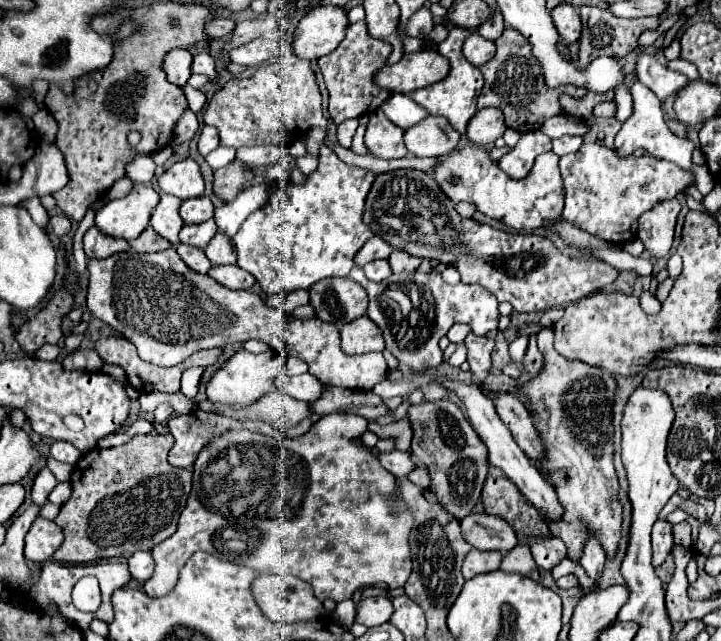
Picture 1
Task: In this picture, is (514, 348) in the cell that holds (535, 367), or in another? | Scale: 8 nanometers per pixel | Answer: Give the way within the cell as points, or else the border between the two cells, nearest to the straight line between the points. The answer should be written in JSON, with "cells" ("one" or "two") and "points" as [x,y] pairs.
{"cells":"two","points":[[521,367],[523,357],[525,356],[528,347],[528,336]]}

